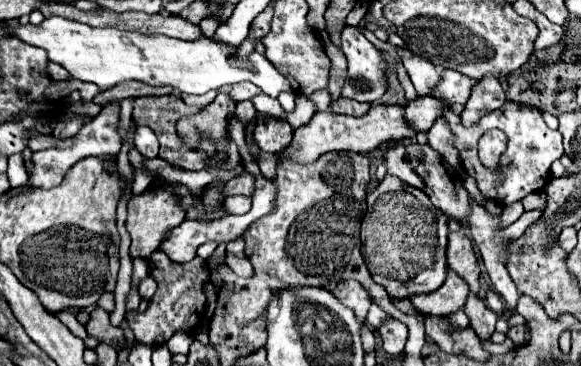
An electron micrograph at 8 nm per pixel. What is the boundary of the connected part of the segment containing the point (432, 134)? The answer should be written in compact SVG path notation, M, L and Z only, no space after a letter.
M438 118L434 122L434 126L428 130L428 144L440 152L446 162L456 170L460 172L460 152L456 152L456 146L454 146L454 132L450 132L448 124L444 124L444 118Z

